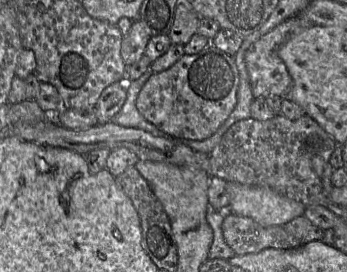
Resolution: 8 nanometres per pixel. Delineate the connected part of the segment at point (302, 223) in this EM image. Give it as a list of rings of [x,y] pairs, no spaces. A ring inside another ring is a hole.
[[[225,211],[222,223],[223,237],[236,255],[257,253],[267,248],[293,249],[312,241],[321,241],[324,230],[308,220],[306,216],[299,216],[283,225],[265,227],[250,217],[240,216]]]

